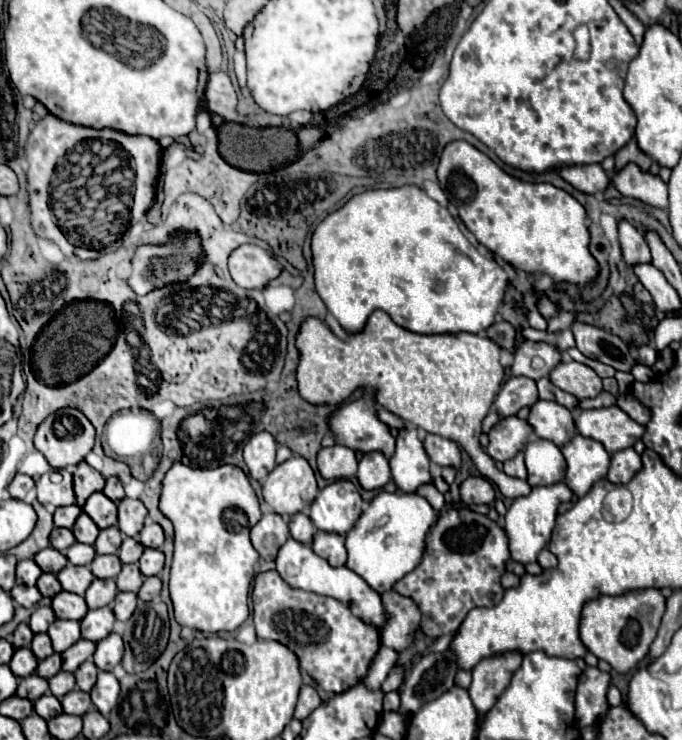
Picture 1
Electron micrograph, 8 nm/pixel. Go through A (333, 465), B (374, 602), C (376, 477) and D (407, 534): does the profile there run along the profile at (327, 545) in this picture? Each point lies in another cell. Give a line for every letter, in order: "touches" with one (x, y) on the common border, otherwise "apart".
A: apart
B: touches (325, 558)
C: apart
D: touches (345, 550)

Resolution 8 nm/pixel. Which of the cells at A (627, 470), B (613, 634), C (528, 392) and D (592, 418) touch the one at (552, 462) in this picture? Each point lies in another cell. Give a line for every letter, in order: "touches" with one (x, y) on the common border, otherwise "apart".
A: apart
B: apart
C: apart
D: apart

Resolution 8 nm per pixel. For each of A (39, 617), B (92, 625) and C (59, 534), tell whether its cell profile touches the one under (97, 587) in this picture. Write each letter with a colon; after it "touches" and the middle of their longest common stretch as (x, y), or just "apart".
A: apart
B: touches (99, 607)
C: apart

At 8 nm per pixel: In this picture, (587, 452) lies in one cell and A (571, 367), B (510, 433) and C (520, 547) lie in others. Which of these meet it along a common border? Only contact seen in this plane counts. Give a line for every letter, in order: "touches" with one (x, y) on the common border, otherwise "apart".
A: apart
B: apart
C: touches (569, 488)

